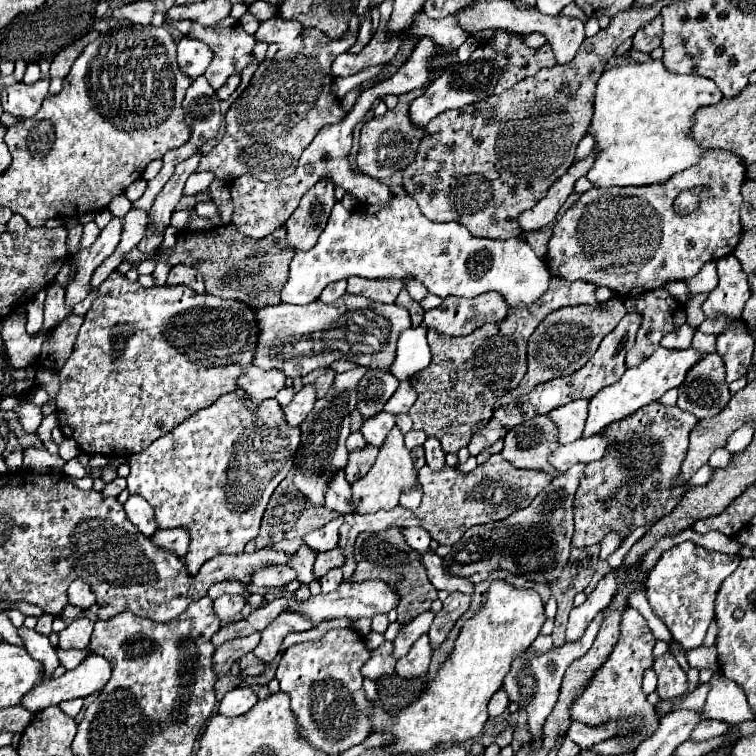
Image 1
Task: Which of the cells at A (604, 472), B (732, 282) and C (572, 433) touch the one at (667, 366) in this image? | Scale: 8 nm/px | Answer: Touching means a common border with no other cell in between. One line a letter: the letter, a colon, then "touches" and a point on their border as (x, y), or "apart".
A: touches (630, 414)
B: apart
C: touches (586, 418)

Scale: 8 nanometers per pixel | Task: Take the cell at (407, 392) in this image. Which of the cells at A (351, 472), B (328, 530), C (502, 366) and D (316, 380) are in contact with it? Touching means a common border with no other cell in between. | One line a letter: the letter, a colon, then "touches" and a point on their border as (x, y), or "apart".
A: apart
B: apart
C: touches (416, 394)
D: apart

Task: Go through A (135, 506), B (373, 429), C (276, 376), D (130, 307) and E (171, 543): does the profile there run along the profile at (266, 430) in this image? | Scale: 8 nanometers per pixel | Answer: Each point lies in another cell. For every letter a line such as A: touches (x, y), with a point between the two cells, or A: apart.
A: touches (150, 506)
B: apart
C: touches (243, 393)
D: touches (182, 422)
E: touches (188, 536)

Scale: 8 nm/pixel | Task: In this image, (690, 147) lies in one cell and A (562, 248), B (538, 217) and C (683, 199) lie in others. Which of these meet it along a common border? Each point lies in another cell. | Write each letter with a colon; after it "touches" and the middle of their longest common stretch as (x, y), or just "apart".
A: touches (652, 184)
B: touches (593, 161)
C: apart

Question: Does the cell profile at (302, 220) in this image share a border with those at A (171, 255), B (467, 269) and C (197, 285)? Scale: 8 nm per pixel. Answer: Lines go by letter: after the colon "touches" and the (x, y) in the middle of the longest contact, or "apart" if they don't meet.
A: touches (286, 241)
B: touches (320, 233)
C: apart

